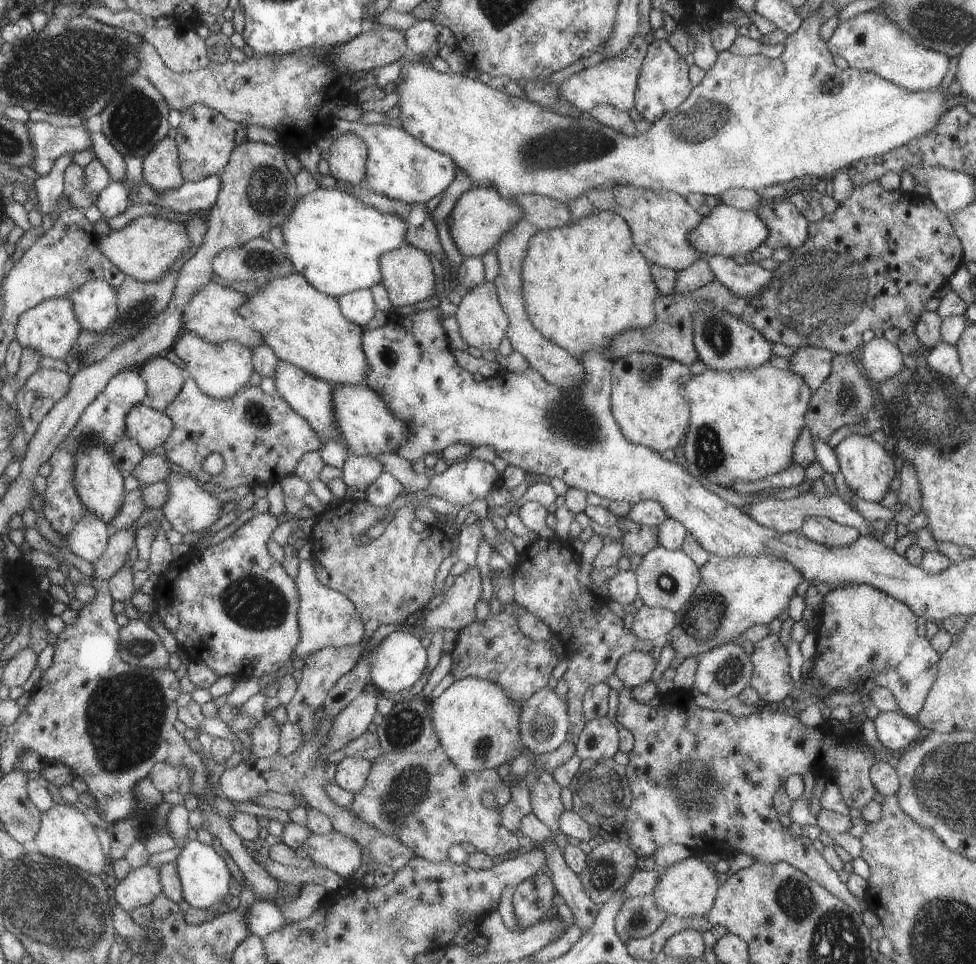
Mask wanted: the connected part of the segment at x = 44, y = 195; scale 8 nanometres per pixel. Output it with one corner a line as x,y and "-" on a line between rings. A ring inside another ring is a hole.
67,153
61,156
56,162
49,175
39,177
36,181
38,191
39,206
41,213
44,214
60,214
58,202
61,199
64,189
64,173
74,160
73,153
-
60,212
60,213
59,213

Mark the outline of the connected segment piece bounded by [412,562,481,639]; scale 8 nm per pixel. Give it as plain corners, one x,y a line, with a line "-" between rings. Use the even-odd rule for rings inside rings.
471,562
467,570
461,572
459,576
454,576
454,582
447,589
442,600
434,603
432,607
425,611
421,620
414,625
415,632
412,633
418,639
429,636
436,631
452,630
458,633
459,630
467,628
475,619
475,603
481,597
481,582
478,569

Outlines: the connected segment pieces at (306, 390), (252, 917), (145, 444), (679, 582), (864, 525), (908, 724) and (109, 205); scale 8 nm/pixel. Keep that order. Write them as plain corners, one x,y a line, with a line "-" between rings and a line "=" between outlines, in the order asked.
279,361
277,368
275,368
274,382
282,400
285,400
290,409
303,418
310,425
311,430
315,432
315,436
319,437
321,448
317,450
317,454
319,454
321,462
337,469
343,468
349,454
345,440
341,438
341,434
337,432
337,426
335,426
335,408
333,408
333,400
331,400
331,396
334,395
333,385
327,384
323,380
317,380
315,376
303,372
303,369
283,361
=
268,901
253,902
251,906
247,906
247,914
245,914
245,924
250,934
255,934
260,939
275,932
277,928
289,924
291,920
285,920
285,916
281,916
276,905
=
141,402
135,408
131,408
126,419
126,435
135,440
137,444
143,448
144,452
151,455
151,451
155,450
157,446
162,446
167,443
175,429
174,421
164,412
150,408
=
656,545
641,557
634,574
638,597
643,605
665,608
671,613
678,612
683,607
702,580
699,564
695,564
695,556
691,556
691,552
683,552
683,548
665,549
660,545
=
807,491
806,493
799,494
799,496
790,498
789,500
775,500
771,497
758,503
751,504
749,510
747,510
747,514
749,514
748,516
756,524
779,533
787,533
788,531
799,532
805,518
809,518
809,516
820,516
823,518
830,518
837,524
856,528
863,536
875,538
873,532
871,532
873,522
863,518
861,512
855,510
853,506
849,506
849,504
843,502
837,494
816,496
813,492
=
879,712
873,718
877,740
892,755
899,755
908,749
909,744
914,742
919,735
919,726
917,722
896,712
=
112,181
97,199
96,206
102,214
102,220
114,224
131,206
131,196
127,186
121,181

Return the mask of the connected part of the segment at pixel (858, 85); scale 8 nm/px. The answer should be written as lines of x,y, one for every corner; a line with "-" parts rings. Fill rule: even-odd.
818,6
808,17
801,20
801,24
799,24
799,28
795,32
787,34
784,43
785,48
777,58
767,58
757,52
751,56
735,56
728,50
719,52
715,62
713,62
713,66
709,70
705,70
701,82
697,86
693,86
687,98
672,110
663,112
653,124
649,124
647,130
642,134
625,135
617,132
611,126
605,126
605,124
601,124
601,122
597,122
594,119
560,116
555,112
543,110
540,105
535,105
523,97
510,96
499,92
498,89
490,88
489,85
482,84
478,79
471,79
466,75
461,76
460,74
450,72
435,72
432,66
423,58
418,62
403,64
399,77
394,81
394,90
398,96
396,105
399,106
399,122
401,122
405,132
415,136
423,144
433,148
436,152
447,154
455,162
455,166
459,170
463,170
467,176
471,176
473,187
491,186
503,198
509,199
521,193
532,193
547,196
566,204
568,201
575,200
577,196
581,196
583,192
599,190
599,188
613,188
617,184
633,186
634,190
675,192
675,194
685,198
687,195
697,193
705,196
715,196
731,188
757,190
757,188
765,188
771,186
771,184
785,184
789,180
801,179
805,174
819,180
827,180
838,170
847,168
857,160
897,149
905,145
909,140
929,132
937,124
941,114
945,114
943,102
952,98
952,95
947,90
941,90
941,88
933,88
933,90
927,90
927,92
909,92
909,90
903,90
899,86
879,78
877,74
850,67
845,70
839,68
839,64
835,64
834,54
829,51
829,46
819,36
819,29
822,24
820,8
821,6

